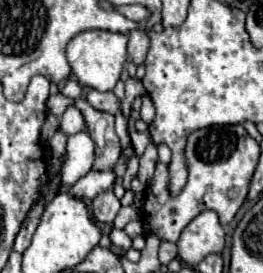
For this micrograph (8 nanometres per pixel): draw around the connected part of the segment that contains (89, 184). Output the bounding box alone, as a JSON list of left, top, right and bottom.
[70,169,114,201]

